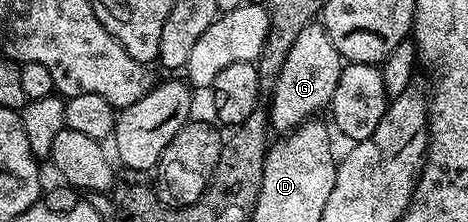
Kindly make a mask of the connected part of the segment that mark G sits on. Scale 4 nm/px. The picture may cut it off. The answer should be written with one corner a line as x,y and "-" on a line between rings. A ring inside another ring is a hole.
314,20
299,32
295,44
291,44
291,52
287,52
287,60
283,60
283,68
275,80
271,91
267,113
269,125
274,131
288,132
312,119
321,109
328,107
335,96
335,84
339,84
339,76
343,59
340,52
331,44
331,36
327,36
327,28
320,21

